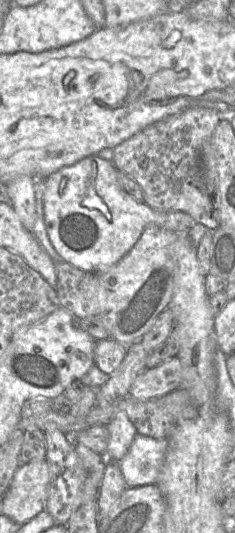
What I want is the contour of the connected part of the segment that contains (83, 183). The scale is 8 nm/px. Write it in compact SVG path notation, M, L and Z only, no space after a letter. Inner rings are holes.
M88 156L63 167L45 179L44 222L48 238L61 261L79 269L100 273L124 257L148 226L187 232L194 219L182 211L160 211L138 202L120 186L112 161Z

